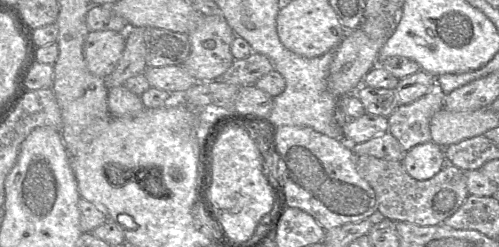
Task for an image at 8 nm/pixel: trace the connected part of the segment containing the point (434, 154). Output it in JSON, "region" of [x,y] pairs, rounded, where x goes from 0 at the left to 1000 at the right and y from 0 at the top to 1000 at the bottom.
{"region":[[[868,571],[834,587],[812,619],[808,664],[830,725],[858,729],[894,668],[892,603]]]}

